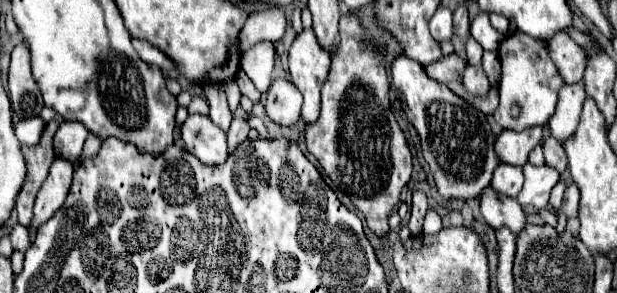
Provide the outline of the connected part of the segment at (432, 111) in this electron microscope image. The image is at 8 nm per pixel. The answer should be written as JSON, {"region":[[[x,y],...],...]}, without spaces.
{"region":[[[399,57],[393,61],[393,83],[399,87],[407,119],[417,129],[423,159],[429,165],[435,187],[443,199],[475,199],[489,187],[493,169],[501,163],[495,153],[495,135],[485,113],[465,99],[457,97],[447,85],[427,77],[413,59]]]}

